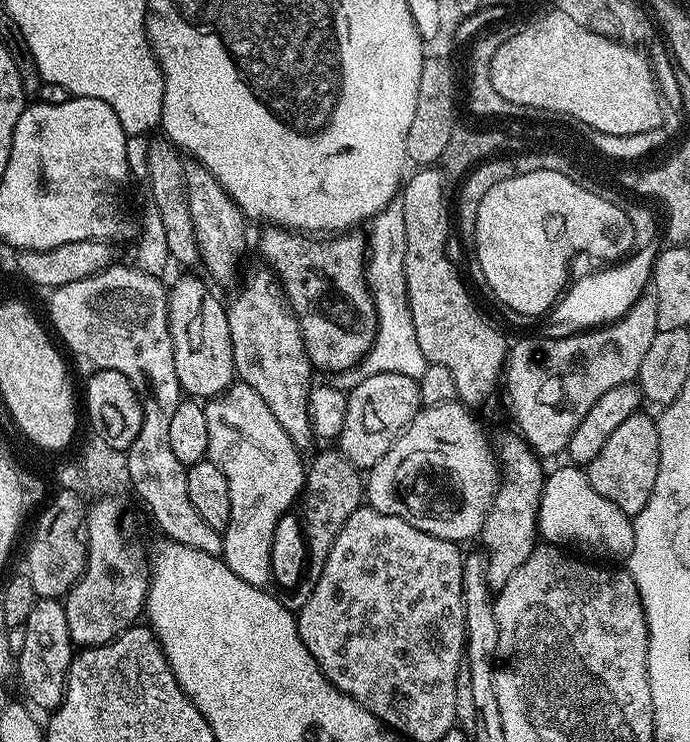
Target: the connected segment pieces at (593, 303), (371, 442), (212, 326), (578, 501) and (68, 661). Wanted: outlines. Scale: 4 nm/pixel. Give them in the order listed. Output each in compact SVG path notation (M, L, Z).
M657 243L641 245L626 259L604 266L598 272L575 280L567 292L558 300L551 312L543 319L541 333L548 339L568 337L593 327L601 327L624 315L625 310L637 300L649 285L656 257L660 253Z
M374 374L373 376L365 376L362 382L358 382L354 387L347 393L348 401L346 402L346 418L342 422L342 430L338 437L338 450L344 455L345 459L349 461L355 468L361 470L371 470L380 459L382 459L390 450L390 446L395 440L400 437L401 432L408 427L408 423L416 416L416 413L420 411L422 405L420 402L420 385L414 378L406 378L406 374Z
M196 276L174 281L166 297L168 330L172 335L174 366L180 387L189 397L211 398L234 380L228 312Z
M580 466L556 468L547 473L540 499L538 532L549 544L589 548L596 556L609 556L609 561L623 561L632 552L634 530L632 520L590 486L587 471Z
M37 599L30 618L24 623L26 642L18 656L18 681L24 692L40 708L55 710L64 700L64 687L68 685L68 668L72 665L74 645L70 638L70 626L66 626L66 614L59 599Z

